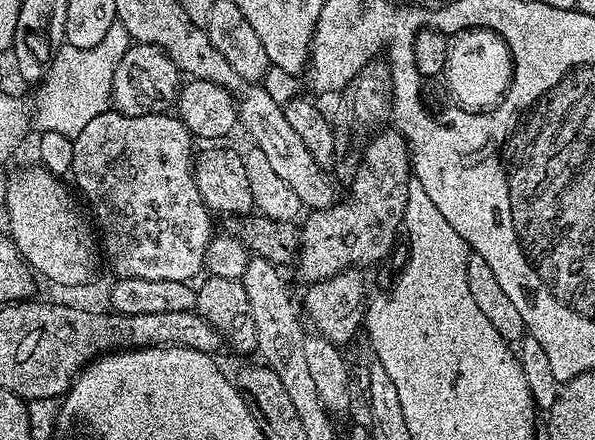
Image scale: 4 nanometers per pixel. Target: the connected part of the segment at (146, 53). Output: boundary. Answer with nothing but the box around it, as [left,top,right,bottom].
[111,42,183,116]

